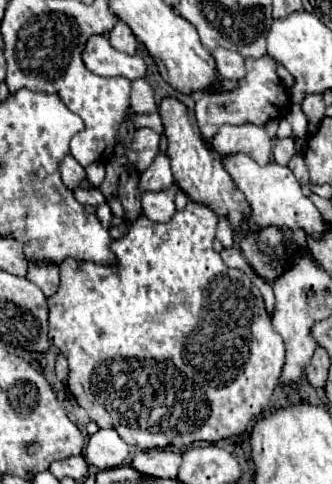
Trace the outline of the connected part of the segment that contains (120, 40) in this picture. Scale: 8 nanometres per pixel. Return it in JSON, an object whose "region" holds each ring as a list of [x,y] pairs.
{"region":[[[118,21],[116,27],[110,31],[110,45],[128,55],[134,55],[138,49],[138,41],[124,21]]]}

